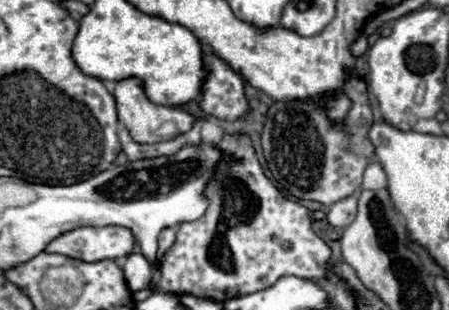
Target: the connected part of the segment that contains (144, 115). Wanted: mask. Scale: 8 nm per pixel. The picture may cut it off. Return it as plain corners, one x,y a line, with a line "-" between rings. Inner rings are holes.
123,78
123,80
115,82
115,100
117,100
119,122
129,130
131,138
135,138
135,142
141,142
141,144
161,142
161,140
173,138
177,134
183,134
191,129
193,120
195,120
182,108
169,108
169,106
153,104
147,98
147,94
143,90
143,82
139,82
139,78
-
165,124
173,124
173,132
159,132

